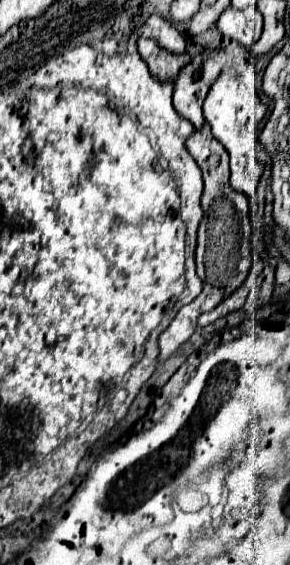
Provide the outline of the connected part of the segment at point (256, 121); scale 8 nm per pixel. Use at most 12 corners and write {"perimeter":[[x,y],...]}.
{"perimeter":[[255,64],[223,70],[203,114],[231,156],[231,188],[255,184],[259,126],[267,108],[257,96]]}

